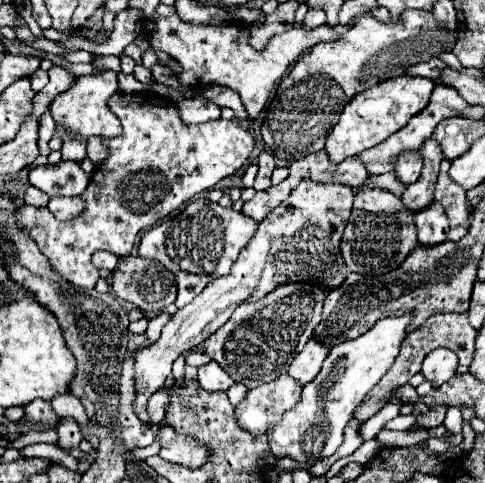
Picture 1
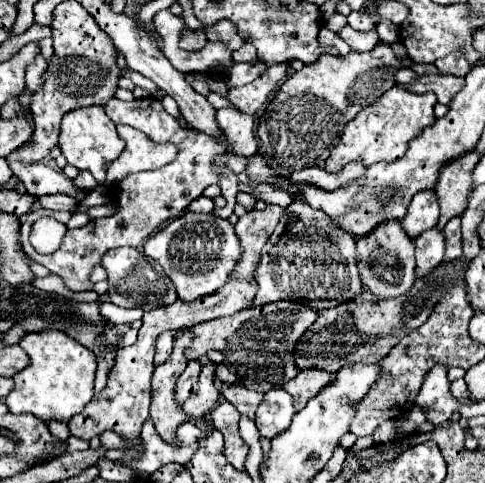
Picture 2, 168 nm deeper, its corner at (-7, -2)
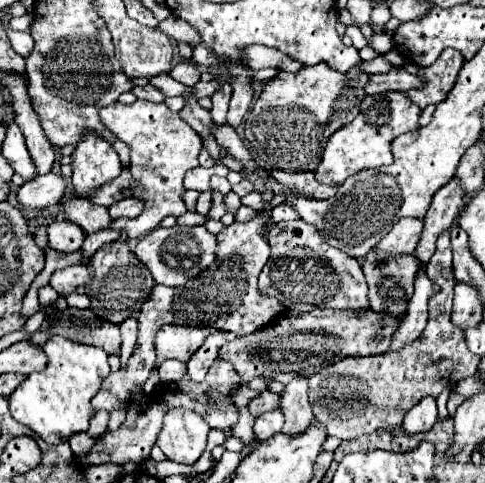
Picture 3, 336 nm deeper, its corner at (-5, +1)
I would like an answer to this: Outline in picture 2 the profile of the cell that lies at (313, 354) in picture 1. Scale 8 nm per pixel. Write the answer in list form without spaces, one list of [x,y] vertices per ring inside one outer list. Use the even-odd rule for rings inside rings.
[[[303,369],[299,371],[297,377],[293,377],[291,381],[285,383],[285,389],[293,395],[295,399],[295,409],[301,411],[307,403],[307,399],[311,399],[311,395],[319,393],[319,387],[325,387],[331,381],[331,373],[325,369]]]

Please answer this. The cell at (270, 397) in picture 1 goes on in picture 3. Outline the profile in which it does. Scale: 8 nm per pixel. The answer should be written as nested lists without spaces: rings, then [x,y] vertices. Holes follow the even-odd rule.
[[[281,410],[265,412],[253,424],[253,432],[259,440],[267,440],[267,438],[279,434],[281,428],[283,428],[283,412]]]

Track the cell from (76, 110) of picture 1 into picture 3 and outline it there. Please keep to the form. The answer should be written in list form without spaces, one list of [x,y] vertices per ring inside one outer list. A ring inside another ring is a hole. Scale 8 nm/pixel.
[[[85,136],[73,152],[73,188],[79,198],[91,198],[93,192],[121,174],[121,160],[113,146],[99,136]]]

